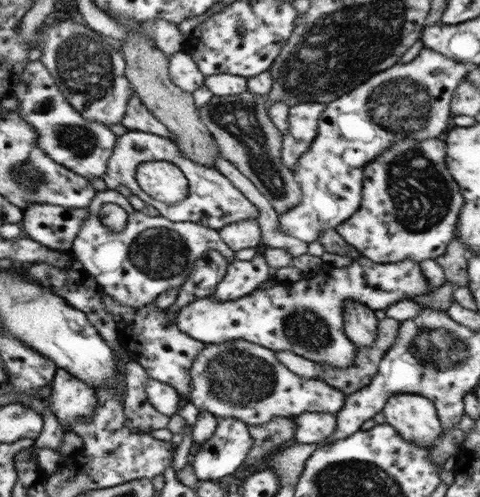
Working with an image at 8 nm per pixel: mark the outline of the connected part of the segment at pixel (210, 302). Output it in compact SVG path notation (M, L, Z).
M361 256L354 259L346 269L320 269L314 273L312 279L306 277L296 282L275 280L269 287L256 289L232 301L216 300L211 297L197 299L180 309L176 321L184 333L207 345L242 339L267 347L274 352L290 351L317 364L328 363L328 367L346 369L354 365L357 348L344 334L343 311L347 299L355 299L374 311L378 309L385 311L396 302L412 300L413 296L431 293L432 289L418 261L405 259L398 263L374 263Z

